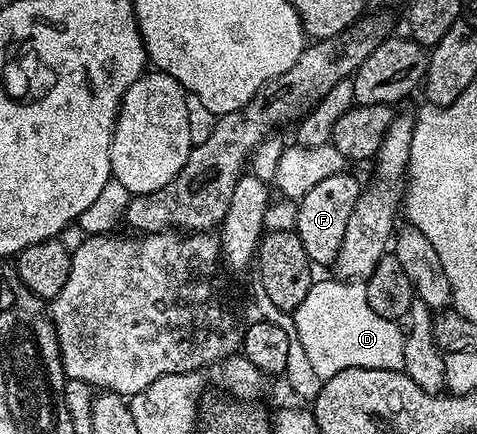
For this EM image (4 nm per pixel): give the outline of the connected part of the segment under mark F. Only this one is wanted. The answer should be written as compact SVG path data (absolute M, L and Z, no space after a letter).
M351 172L335 174L334 176L326 176L326 180L321 180L318 184L314 184L314 188L310 188L310 192L306 192L306 196L299 199L296 210L296 223L294 229L296 234L302 240L302 248L306 248L306 256L317 267L331 267L338 256L338 248L342 248L342 238L346 236L346 224L350 220L350 212L354 212L354 204L360 198L362 182L359 182Z

